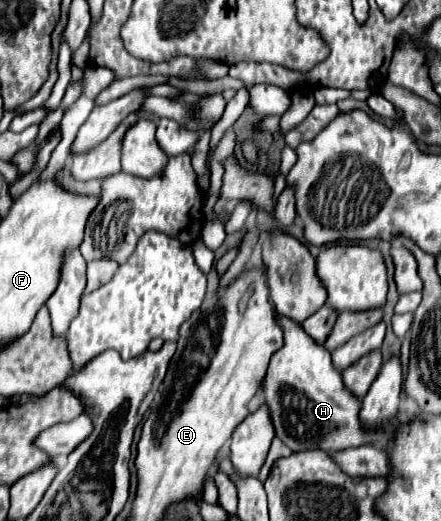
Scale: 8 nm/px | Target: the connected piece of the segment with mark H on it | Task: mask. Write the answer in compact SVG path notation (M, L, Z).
M275 313L279 327L283 327L283 347L273 353L269 361L269 369L265 381L261 383L261 391L265 403L269 407L269 415L275 427L277 437L291 449L291 451L305 451L305 449L323 449L323 451L337 451L347 447L359 445L387 445L389 437L393 435L399 423L409 423L405 411L399 411L397 417L379 431L365 431L359 425L359 399L345 391L341 381L341 373L331 367L331 353L309 339L299 323L289 317Z

